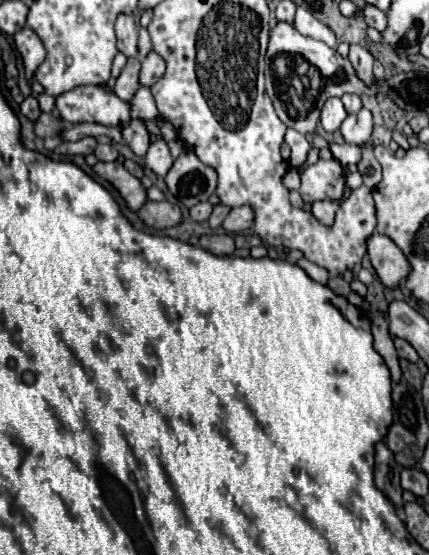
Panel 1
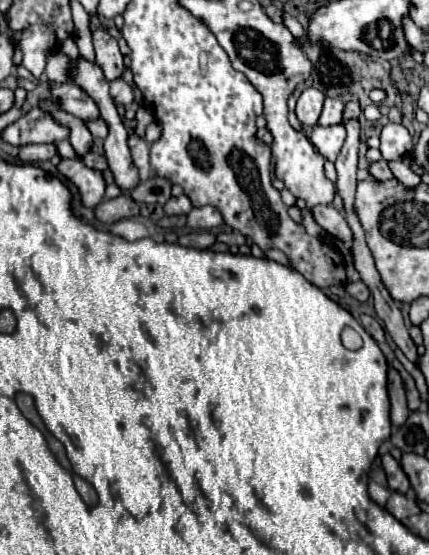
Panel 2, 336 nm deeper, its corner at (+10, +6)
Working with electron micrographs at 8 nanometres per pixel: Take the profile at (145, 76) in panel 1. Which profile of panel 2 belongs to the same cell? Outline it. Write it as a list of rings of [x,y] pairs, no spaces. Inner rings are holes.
[[[116,78],[110,82],[110,94],[116,102],[116,106],[130,106],[134,102],[134,90],[124,78]]]

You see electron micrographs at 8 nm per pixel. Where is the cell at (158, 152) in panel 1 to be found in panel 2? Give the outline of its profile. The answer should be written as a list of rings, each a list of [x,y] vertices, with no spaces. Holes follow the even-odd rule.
[[[132,134],[130,140],[128,140],[128,146],[130,146],[130,152],[132,152],[132,160],[140,172],[140,180],[146,182],[146,178],[150,176],[152,168],[150,168],[150,146],[144,138]]]

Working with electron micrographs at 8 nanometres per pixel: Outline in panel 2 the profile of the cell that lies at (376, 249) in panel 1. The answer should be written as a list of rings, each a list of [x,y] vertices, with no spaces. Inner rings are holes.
[[[328,204],[328,206],[314,206],[312,212],[314,212],[316,222],[318,222],[328,234],[332,234],[334,238],[342,240],[342,242],[350,248],[350,244],[352,244],[352,230],[350,230],[344,214],[340,214],[340,212],[338,212],[334,206],[330,206],[330,204]]]

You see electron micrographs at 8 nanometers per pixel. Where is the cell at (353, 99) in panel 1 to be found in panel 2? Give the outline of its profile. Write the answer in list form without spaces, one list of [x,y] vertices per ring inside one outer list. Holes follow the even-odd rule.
[[[326,98],[324,110],[322,110],[322,116],[320,116],[318,124],[322,124],[322,126],[340,124],[342,122],[342,110],[344,110],[344,102],[342,100],[338,100],[338,98]]]

